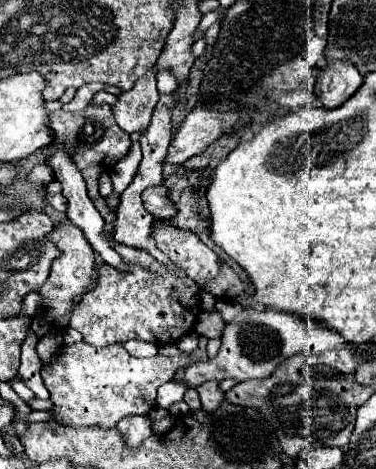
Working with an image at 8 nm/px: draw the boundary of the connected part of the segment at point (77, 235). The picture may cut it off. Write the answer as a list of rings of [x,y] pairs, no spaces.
[[[65,219],[63,223],[55,225],[55,229],[49,233],[49,239],[57,245],[57,249],[61,251],[61,255],[51,263],[51,275],[45,281],[45,285],[39,289],[39,293],[43,295],[43,305],[47,309],[51,309],[55,321],[61,321],[63,315],[73,307],[75,297],[79,293],[85,293],[87,287],[93,281],[93,271],[95,271],[95,251],[89,245],[89,241],[85,239],[83,231],[73,225],[69,219]]]

